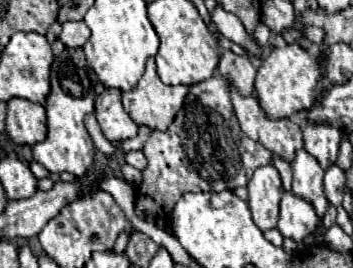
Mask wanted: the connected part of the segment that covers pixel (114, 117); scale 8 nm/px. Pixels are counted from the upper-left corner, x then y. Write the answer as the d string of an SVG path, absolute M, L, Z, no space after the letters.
M107 88L103 94L95 98L95 114L97 122L109 142L121 142L137 136L139 126L131 120L121 104L121 92Z

